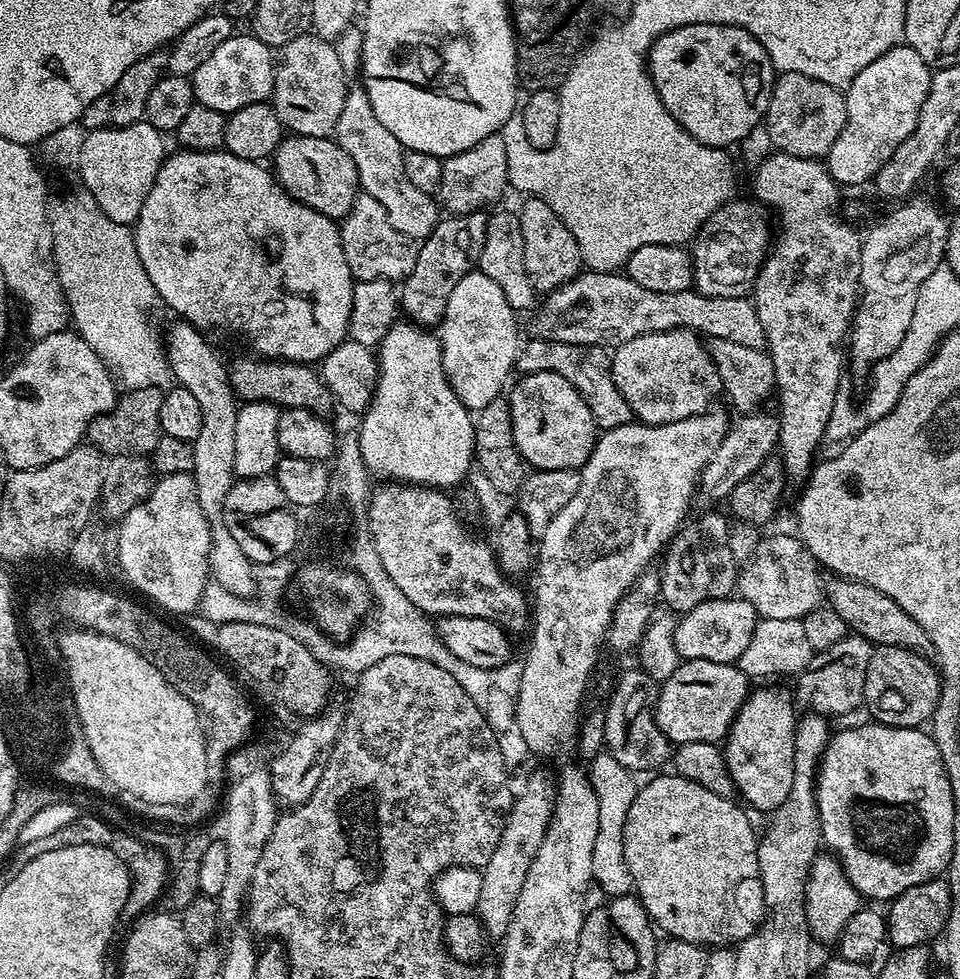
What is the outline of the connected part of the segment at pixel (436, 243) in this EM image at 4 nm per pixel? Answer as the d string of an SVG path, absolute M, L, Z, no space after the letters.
M483 211L471 212L465 216L449 215L447 218L441 219L440 223L428 237L422 241L416 250L416 261L414 262L414 270L410 270L410 274L405 276L402 281L402 287L398 292L398 304L411 323L425 329L432 330L441 323L443 316L446 314L447 299L454 291L454 286L458 284L468 272L474 268L474 249L477 247L477 237L472 237L472 232L483 234L488 225L488 216Z

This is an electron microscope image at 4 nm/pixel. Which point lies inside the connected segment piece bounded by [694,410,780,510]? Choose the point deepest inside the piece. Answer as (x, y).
(751, 440)

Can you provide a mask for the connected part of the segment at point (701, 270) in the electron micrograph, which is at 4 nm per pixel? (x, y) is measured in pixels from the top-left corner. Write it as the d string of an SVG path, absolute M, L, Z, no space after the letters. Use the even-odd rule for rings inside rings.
M733 198L723 204L717 212L710 214L710 218L691 241L692 282L695 291L701 292L703 296L747 297L755 285L770 244L769 213L759 203L748 200Z

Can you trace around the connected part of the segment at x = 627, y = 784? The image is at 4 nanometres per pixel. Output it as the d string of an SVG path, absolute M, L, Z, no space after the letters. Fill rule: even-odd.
M598 755L588 766L589 780L598 800L598 833L594 840L591 859L593 881L602 885L608 896L629 895L634 888L632 875L625 860L624 830L629 808L638 791L638 784L632 780L629 769L616 757Z

